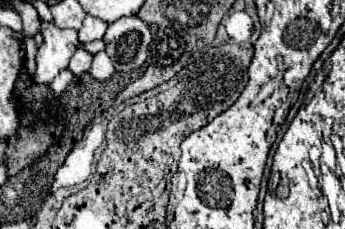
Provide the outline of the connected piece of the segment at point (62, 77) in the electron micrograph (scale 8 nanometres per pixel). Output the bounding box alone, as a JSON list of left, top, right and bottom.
[50,70,74,94]

